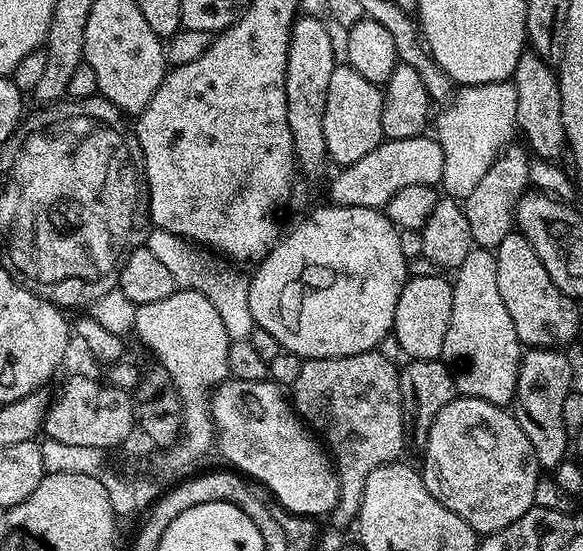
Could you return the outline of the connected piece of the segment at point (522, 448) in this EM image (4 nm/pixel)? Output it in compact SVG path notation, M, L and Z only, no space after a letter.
M458 395L446 403L446 407L438 411L438 419L430 423L430 435L422 457L422 476L430 495L454 511L454 515L465 521L477 535L502 531L502 527L510 527L514 519L522 519L522 515L535 506L534 487L538 487L542 470L534 455L534 447L530 447L530 439L526 439L526 431L518 427L515 416L503 405Z

